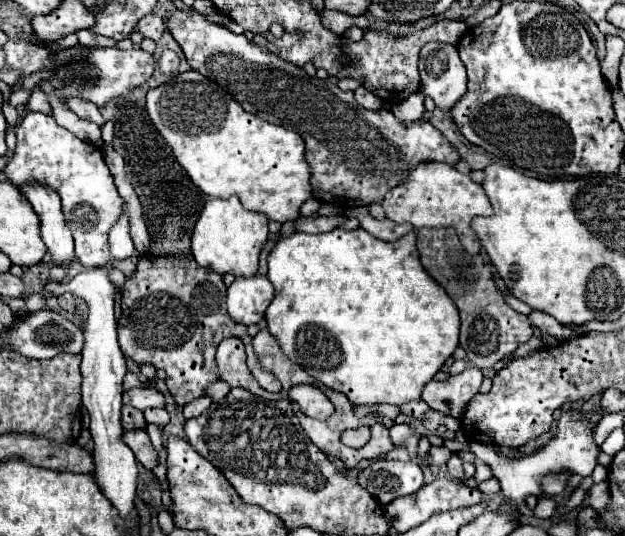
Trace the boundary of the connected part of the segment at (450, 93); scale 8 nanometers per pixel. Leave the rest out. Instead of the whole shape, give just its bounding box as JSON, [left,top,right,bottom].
[419,42,467,112]

